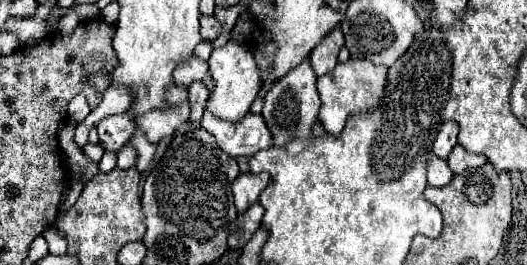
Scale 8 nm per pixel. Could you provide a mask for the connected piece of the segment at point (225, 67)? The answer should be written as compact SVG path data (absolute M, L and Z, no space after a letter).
M228 42L226 46L212 50L208 64L210 64L210 74L214 74L216 88L206 102L206 108L218 118L224 118L224 120L230 120L230 122L242 120L250 112L250 106L252 106L252 102L254 102L254 98L258 96L258 90L260 90L258 66L254 62L250 46L240 44L240 42Z

